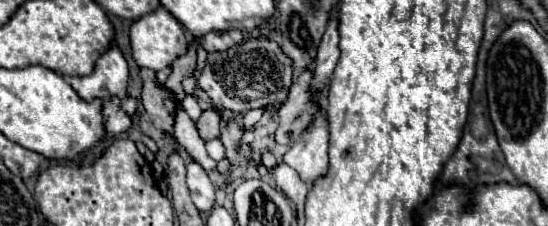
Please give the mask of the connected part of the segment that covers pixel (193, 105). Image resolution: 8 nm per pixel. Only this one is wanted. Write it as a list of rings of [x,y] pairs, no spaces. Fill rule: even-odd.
[[[187,96],[187,98],[183,100],[181,106],[183,106],[183,110],[185,110],[193,120],[199,118],[199,114],[201,114],[201,106],[199,106],[199,102],[197,102],[195,96]]]

